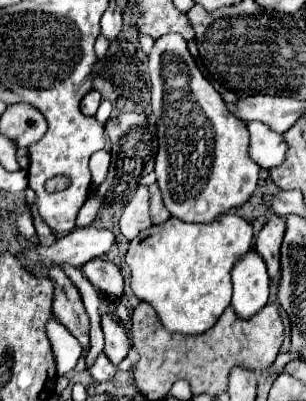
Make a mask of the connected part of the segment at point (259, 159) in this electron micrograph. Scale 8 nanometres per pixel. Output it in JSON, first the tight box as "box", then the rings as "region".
{"box":[246,121,288,169],"region":[[[248,121],[246,127],[250,131],[250,157],[264,169],[280,167],[288,151],[284,135],[272,131],[268,125],[258,121]]]}

